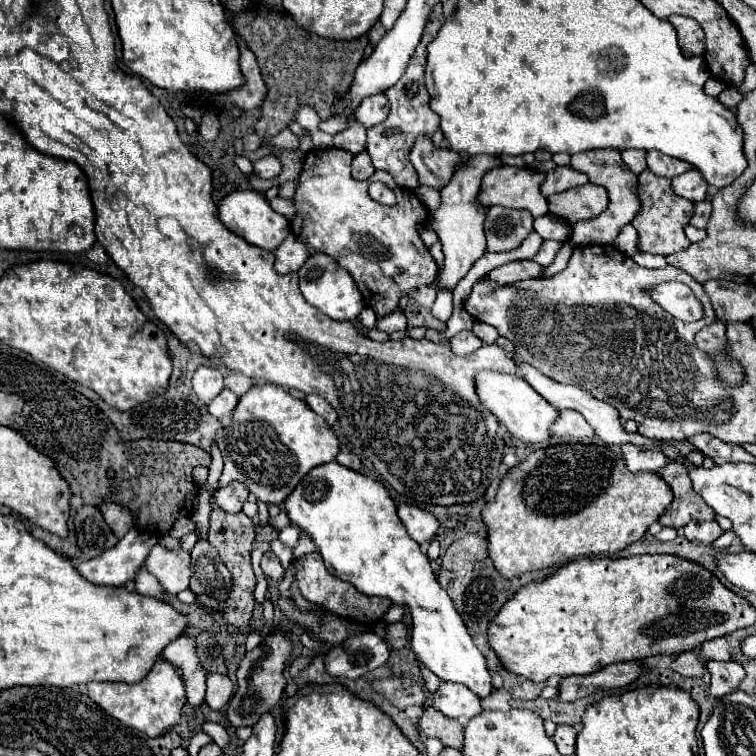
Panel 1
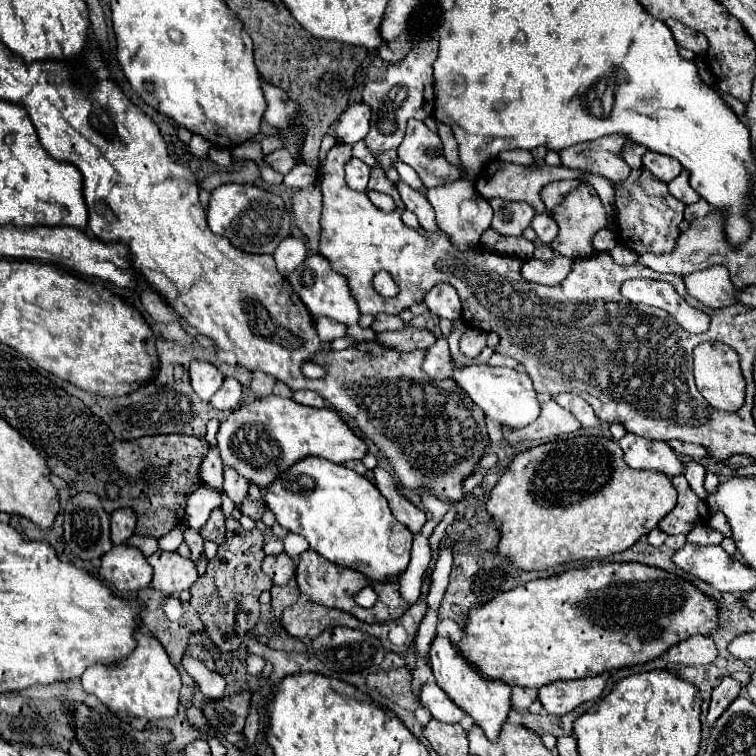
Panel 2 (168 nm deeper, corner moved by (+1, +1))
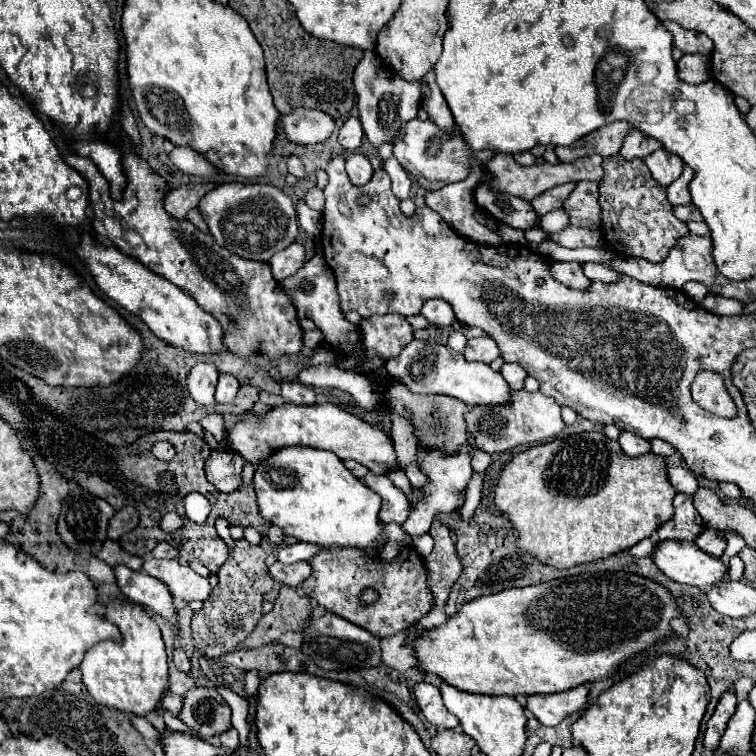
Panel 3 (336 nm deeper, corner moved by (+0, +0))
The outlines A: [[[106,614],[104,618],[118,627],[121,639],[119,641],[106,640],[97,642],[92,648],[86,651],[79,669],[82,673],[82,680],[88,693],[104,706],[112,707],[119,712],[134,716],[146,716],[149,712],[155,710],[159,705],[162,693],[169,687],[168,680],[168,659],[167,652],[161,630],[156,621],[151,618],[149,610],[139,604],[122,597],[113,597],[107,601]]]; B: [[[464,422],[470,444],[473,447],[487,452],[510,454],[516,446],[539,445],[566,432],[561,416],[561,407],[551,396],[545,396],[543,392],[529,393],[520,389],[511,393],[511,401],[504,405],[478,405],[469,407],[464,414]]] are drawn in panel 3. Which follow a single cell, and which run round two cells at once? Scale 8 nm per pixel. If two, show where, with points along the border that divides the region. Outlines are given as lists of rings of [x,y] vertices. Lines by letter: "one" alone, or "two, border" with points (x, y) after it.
A: one
B: one

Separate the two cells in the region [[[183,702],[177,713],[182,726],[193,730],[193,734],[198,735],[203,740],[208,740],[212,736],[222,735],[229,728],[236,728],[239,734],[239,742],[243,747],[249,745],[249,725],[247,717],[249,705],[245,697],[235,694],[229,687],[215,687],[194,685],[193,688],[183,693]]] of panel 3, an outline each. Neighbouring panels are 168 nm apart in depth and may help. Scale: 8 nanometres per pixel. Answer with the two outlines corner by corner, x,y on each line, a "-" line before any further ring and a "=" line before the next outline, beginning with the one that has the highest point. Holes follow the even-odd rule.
194,685
182,695
183,702
177,713
177,718
180,719
182,726
192,729
193,734
203,740
208,740
215,734
222,735
223,732
231,728
231,708
215,687
=
219,687
217,691
231,708
231,727
236,728
239,734
239,742
243,747
249,745
249,725
247,717
249,705
245,697
235,694
229,687

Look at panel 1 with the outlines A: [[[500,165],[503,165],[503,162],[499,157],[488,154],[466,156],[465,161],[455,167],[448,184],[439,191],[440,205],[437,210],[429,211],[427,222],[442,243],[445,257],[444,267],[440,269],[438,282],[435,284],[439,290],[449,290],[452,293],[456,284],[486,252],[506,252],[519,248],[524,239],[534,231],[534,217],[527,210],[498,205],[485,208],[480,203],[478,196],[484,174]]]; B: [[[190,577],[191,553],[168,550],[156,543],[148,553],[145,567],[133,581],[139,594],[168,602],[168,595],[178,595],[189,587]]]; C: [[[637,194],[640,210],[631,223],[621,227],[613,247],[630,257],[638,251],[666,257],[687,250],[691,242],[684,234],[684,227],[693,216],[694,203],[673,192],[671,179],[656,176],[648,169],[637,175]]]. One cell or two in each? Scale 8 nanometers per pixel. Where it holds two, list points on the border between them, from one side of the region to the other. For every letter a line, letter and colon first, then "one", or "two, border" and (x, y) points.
A: two, border (488, 208), (483, 221), (487, 251)
B: two, border (143, 568), (159, 582), (168, 594)
C: two, border (631, 223), (636, 231), (636, 248), (638, 250)

